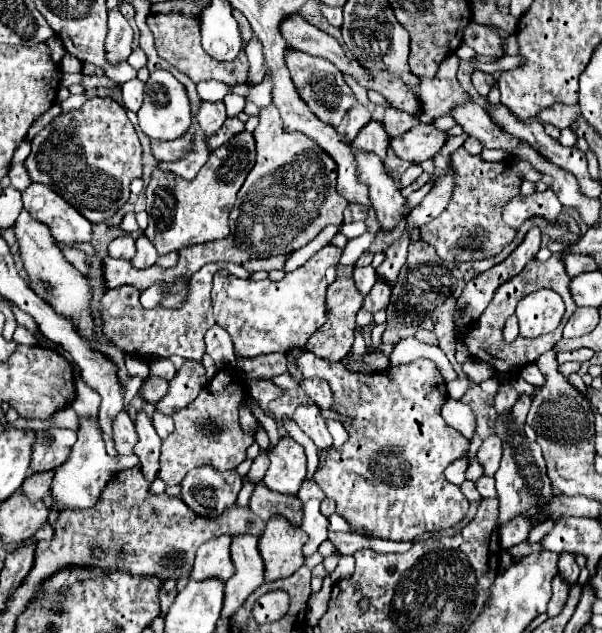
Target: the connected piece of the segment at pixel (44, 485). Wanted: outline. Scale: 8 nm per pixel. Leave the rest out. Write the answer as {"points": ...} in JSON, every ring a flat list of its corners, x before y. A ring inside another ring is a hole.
{"points":[[34,472,26,478,26,482,22,484,20,490,26,498,36,502,36,500,42,500,48,494,50,482,52,482,52,472]]}

